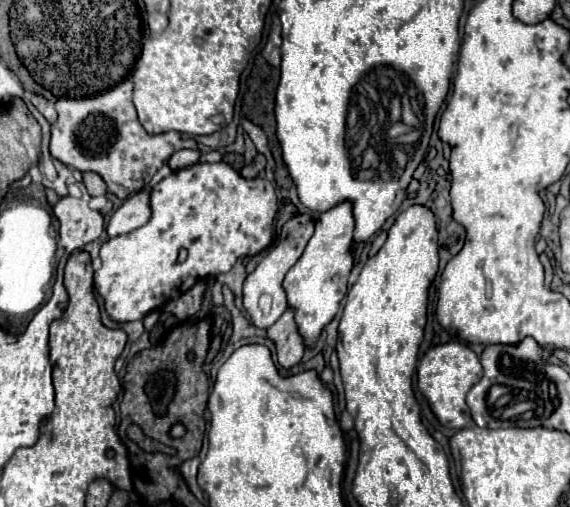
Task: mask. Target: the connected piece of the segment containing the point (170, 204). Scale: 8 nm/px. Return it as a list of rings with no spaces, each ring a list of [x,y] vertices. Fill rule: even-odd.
[[[199,162],[175,170],[151,188],[149,206],[153,208],[153,216],[145,226],[125,236],[111,238],[101,246],[99,256],[103,266],[95,272],[95,288],[103,296],[105,310],[113,322],[141,320],[165,302],[185,294],[199,280],[229,272],[237,258],[255,256],[265,250],[273,240],[273,222],[279,208],[275,188],[269,180],[247,180],[225,162]]]

